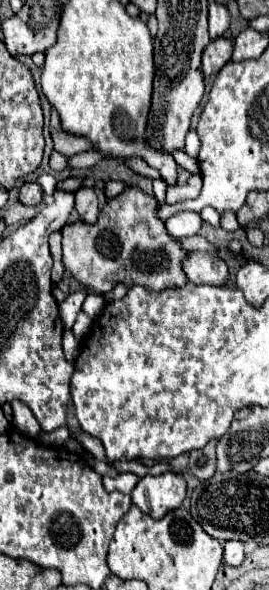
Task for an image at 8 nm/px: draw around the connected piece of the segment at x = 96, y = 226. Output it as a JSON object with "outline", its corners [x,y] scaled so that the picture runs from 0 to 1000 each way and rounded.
{"outline":[[[472,317],[450,331],[398,341],[346,381],[286,375],[242,381],[234,422],[242,456],[309,483],[361,497],[413,493],[435,480],[539,483],[576,493],[673,486],[695,480],[673,442],[695,436],[680,419],[621,395],[613,378],[576,364],[584,337],[532,327],[517,317]]]}

